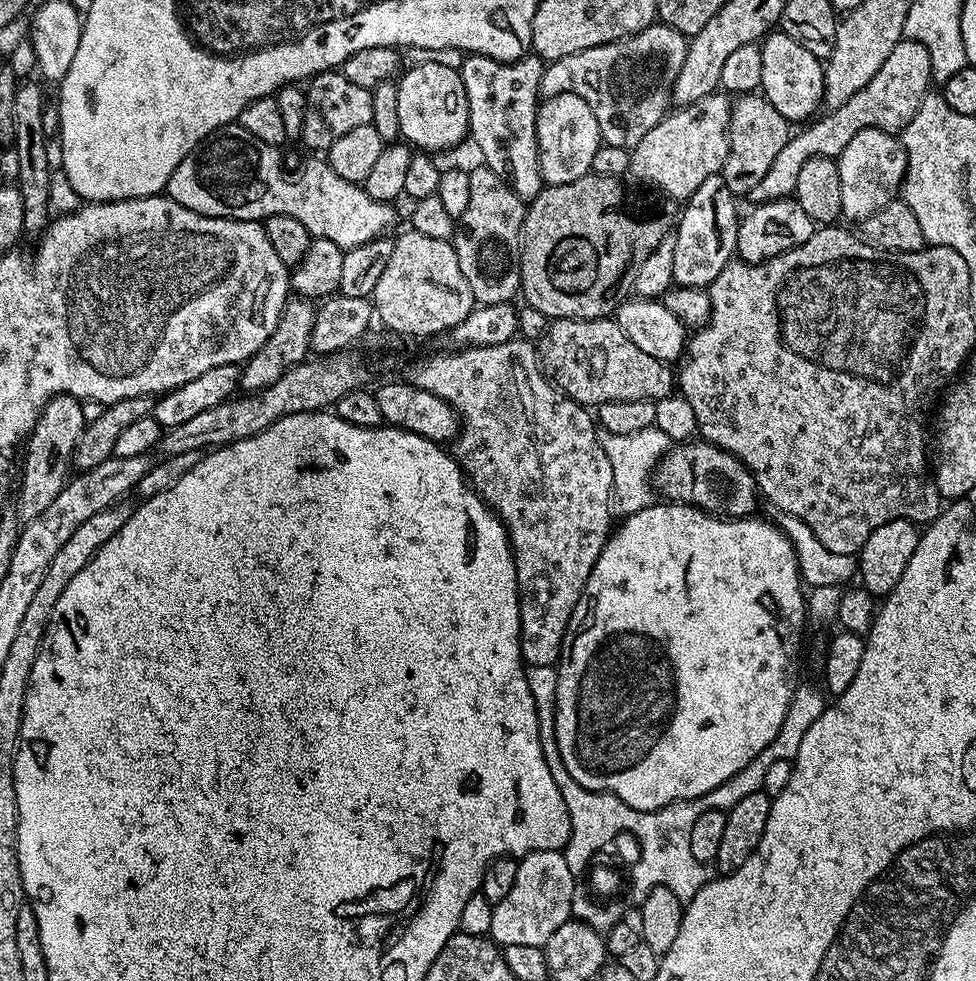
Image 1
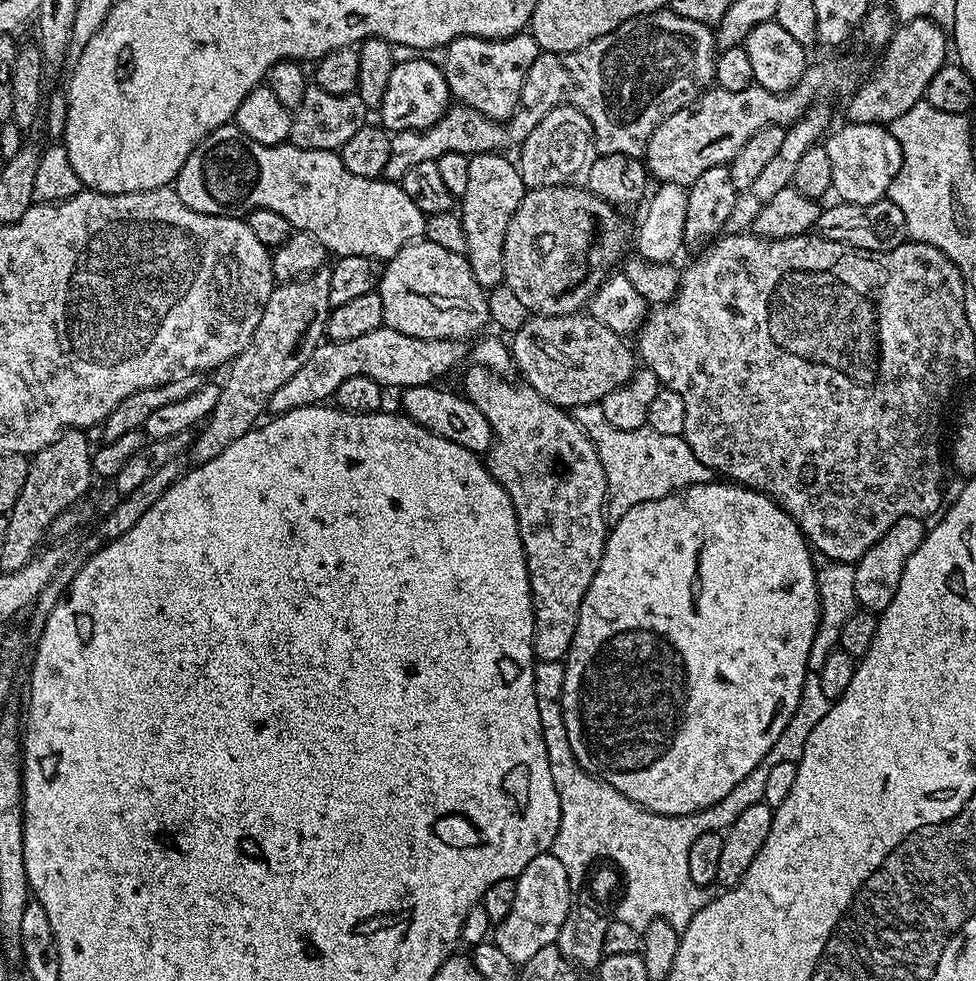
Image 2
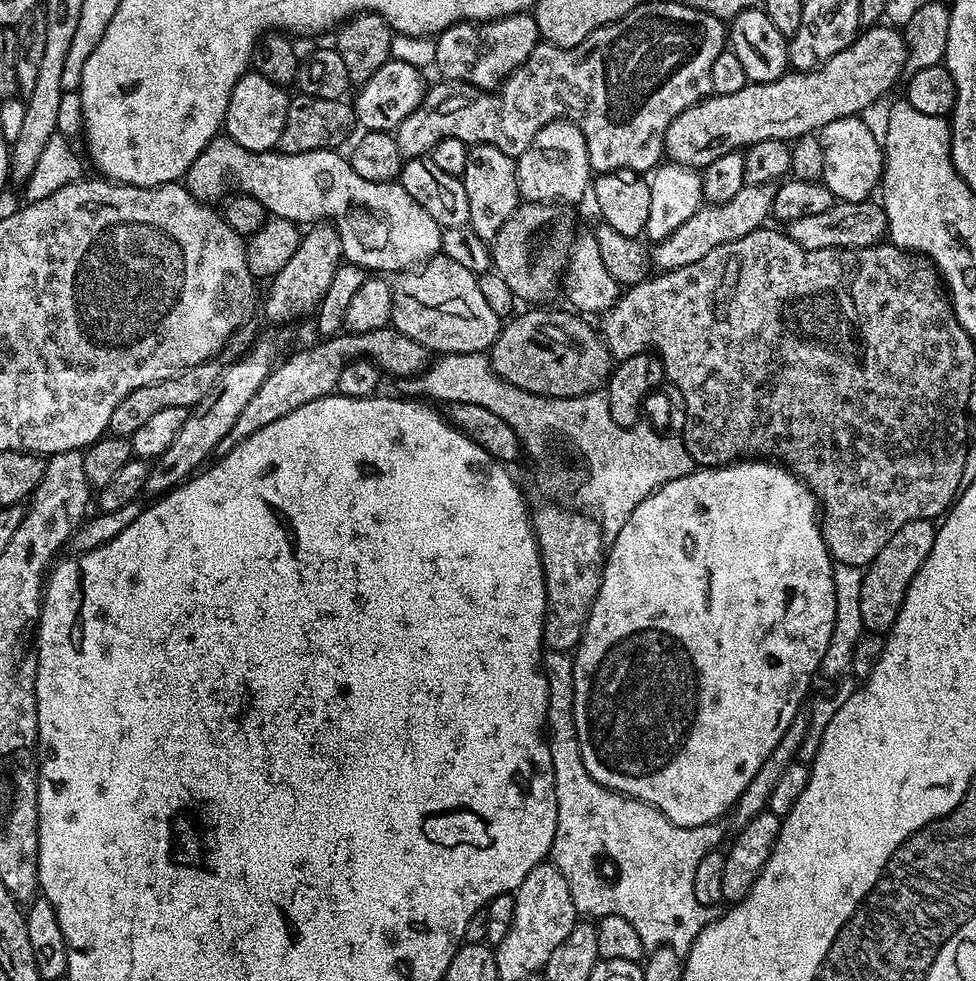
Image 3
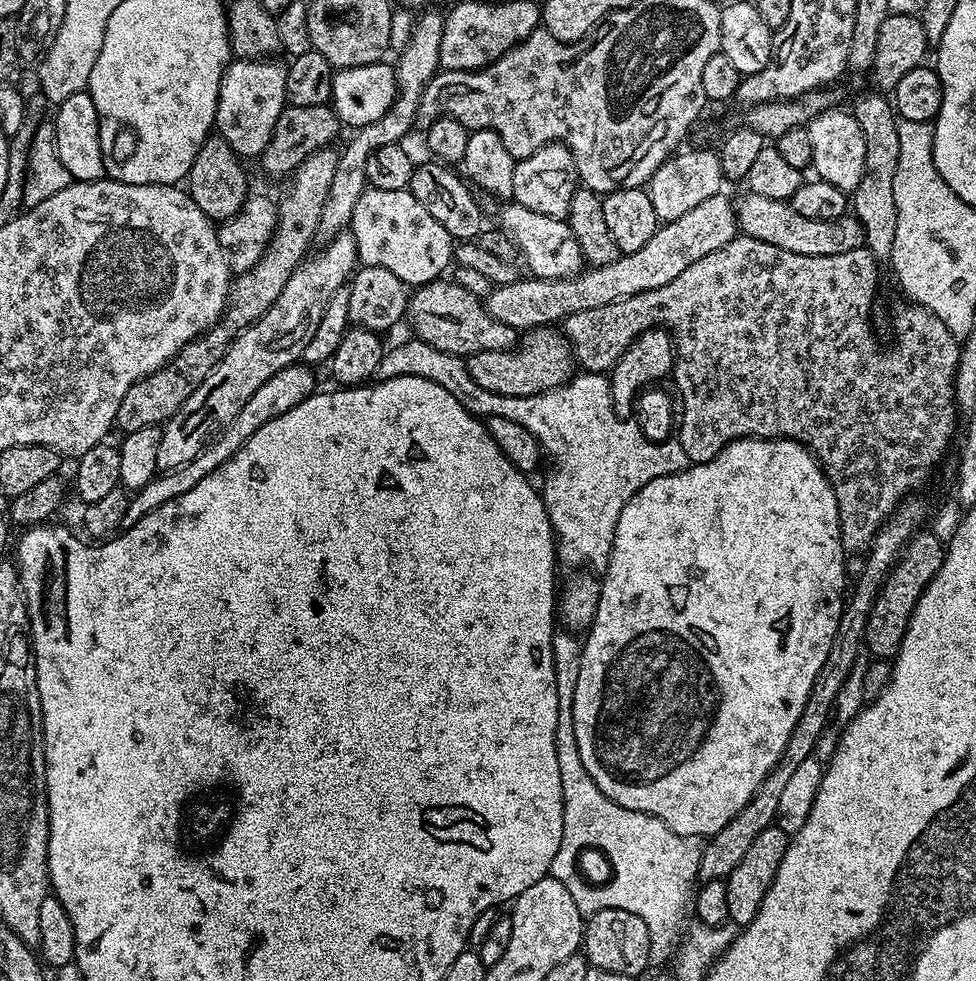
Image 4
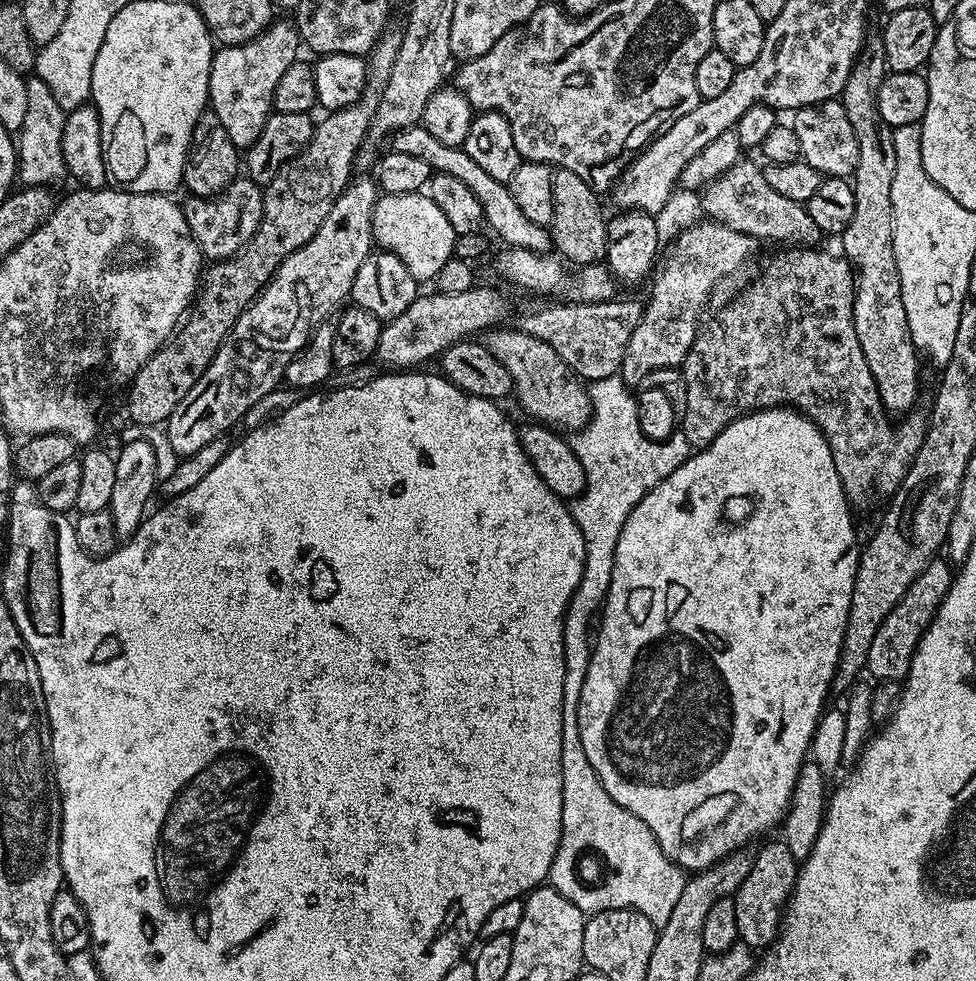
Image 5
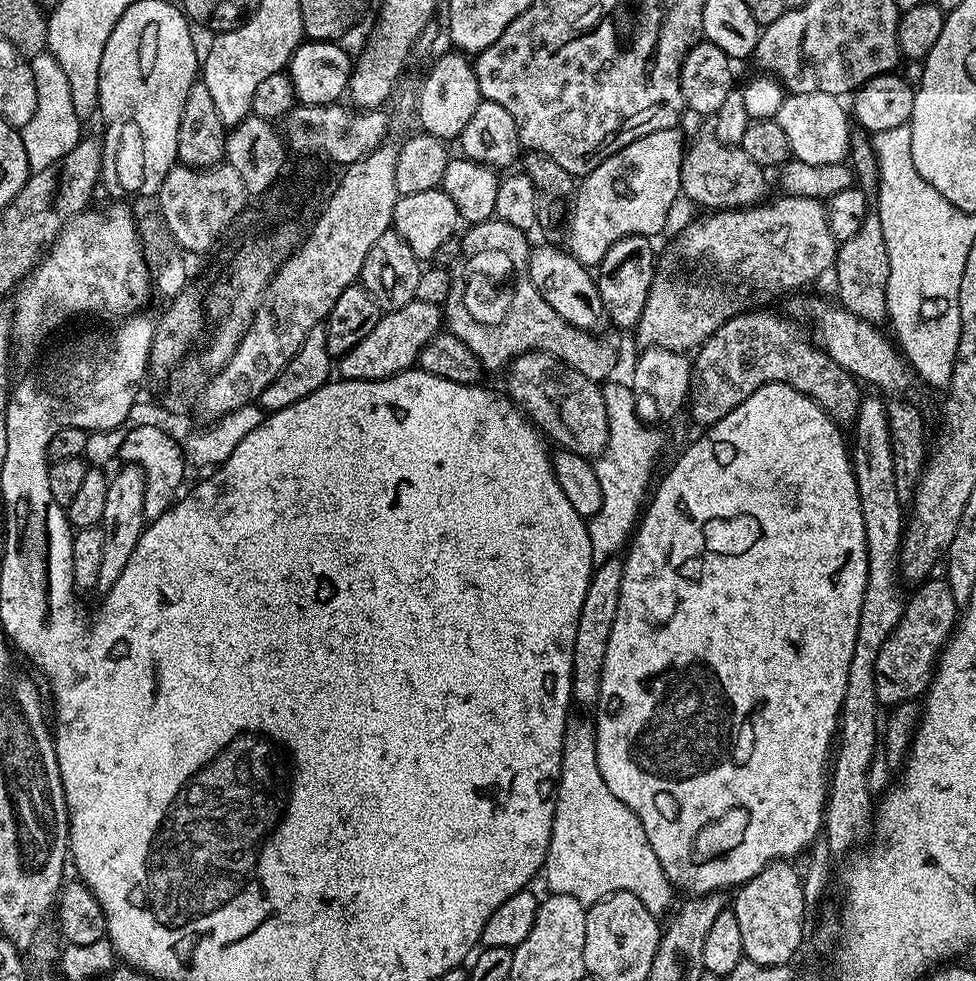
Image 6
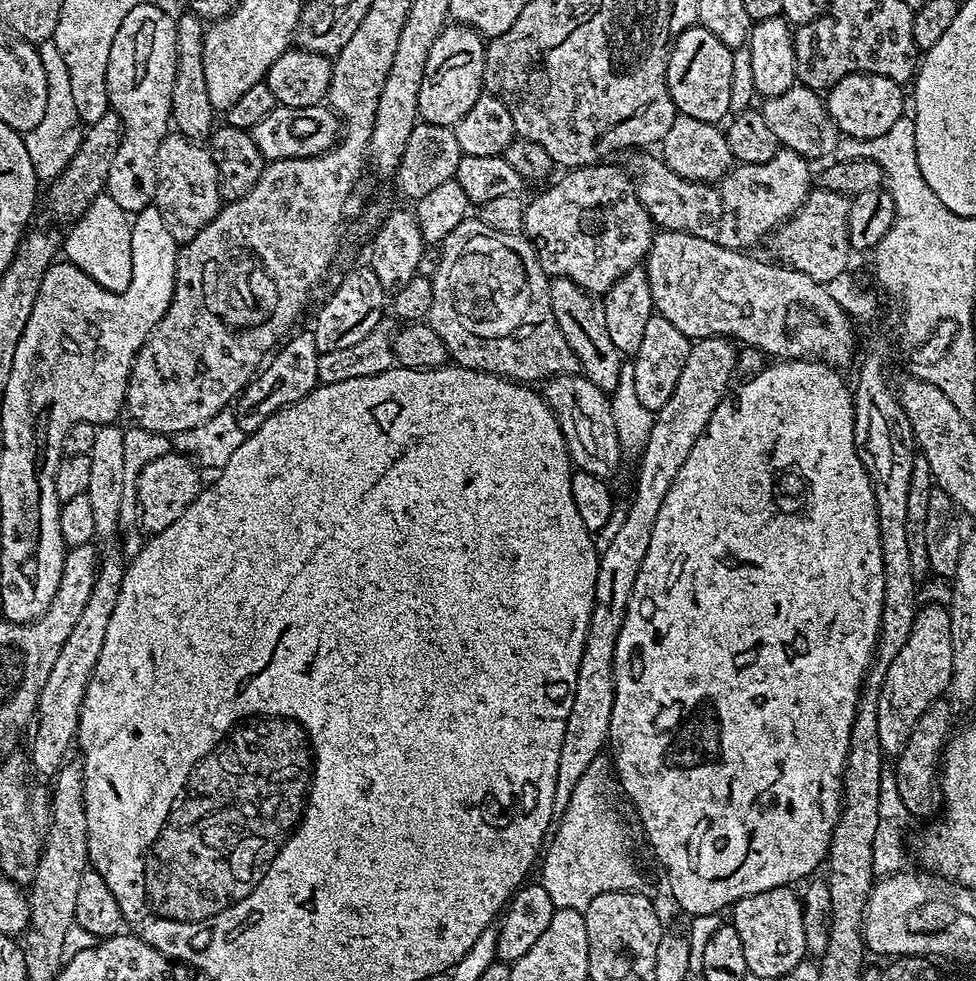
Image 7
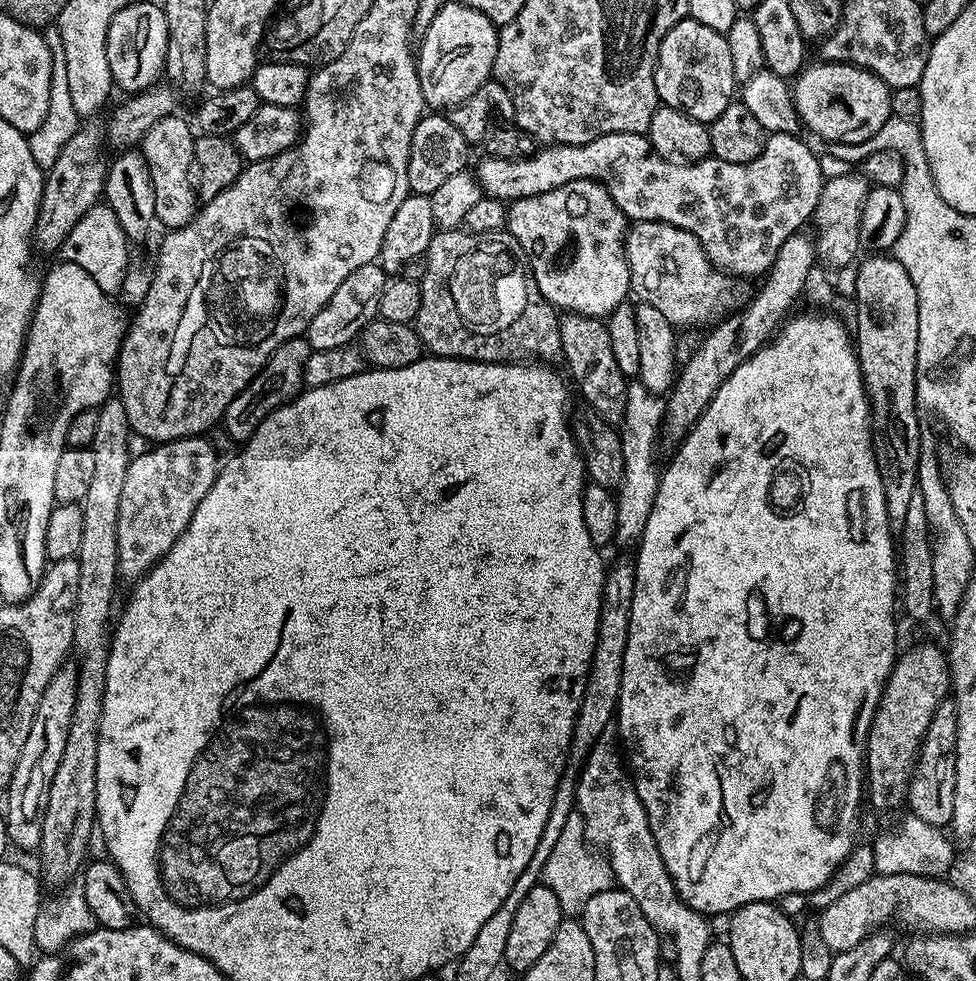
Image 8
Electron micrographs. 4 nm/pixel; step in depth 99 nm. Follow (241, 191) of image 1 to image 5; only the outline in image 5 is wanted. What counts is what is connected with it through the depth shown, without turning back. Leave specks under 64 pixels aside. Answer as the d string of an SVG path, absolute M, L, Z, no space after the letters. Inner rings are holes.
M423 191L381 195L372 211L372 238L383 251L393 252L398 258L402 258L402 262L406 262L406 270L410 270L417 282L435 281L438 270L442 270L442 266L446 266L446 262L453 259L458 248L454 226L450 226L446 214L442 214L442 209Z

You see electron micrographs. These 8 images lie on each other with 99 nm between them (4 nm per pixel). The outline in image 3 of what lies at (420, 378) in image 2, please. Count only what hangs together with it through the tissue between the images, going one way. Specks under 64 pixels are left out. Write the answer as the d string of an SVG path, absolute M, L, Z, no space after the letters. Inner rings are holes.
M391 326L369 332L337 334L319 342L321 344L312 344L309 348L294 353L293 356L285 355L277 363L266 378L266 382L262 382L262 386L254 390L254 398L246 402L242 414L238 414L238 422L234 422L230 434L226 434L222 442L218 442L217 453L229 452L234 446L250 438L250 434L258 434L262 426L270 426L270 422L278 422L278 418L290 414L290 410L298 410L298 406L306 406L306 402L314 402L323 396L333 395L336 391L338 374L342 372L346 362L355 360L357 356L365 356L367 360L372 360L380 367L381 373L388 375L389 372L390 375L396 376L395 378L415 377L430 360L427 348L414 342L414 338L406 338Z

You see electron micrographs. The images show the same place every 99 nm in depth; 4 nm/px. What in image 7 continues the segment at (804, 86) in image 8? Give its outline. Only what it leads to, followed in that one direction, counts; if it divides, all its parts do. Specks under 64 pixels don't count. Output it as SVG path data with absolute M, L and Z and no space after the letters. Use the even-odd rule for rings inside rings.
M855 72L827 89L828 113L845 137L853 140L878 138L878 134L886 134L886 130L890 130L890 126L905 115L904 91L901 85L885 76Z

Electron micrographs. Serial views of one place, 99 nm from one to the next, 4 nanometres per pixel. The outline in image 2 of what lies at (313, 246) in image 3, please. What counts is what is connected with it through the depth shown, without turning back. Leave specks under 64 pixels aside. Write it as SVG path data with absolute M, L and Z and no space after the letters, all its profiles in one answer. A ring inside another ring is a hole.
M322 267L314 273L309 273L299 280L290 280L277 283L267 299L266 306L263 308L262 319L255 330L255 336L244 351L232 360L227 369L226 380L220 387L219 400L211 416L205 423L205 430L193 439L193 444L188 454L188 458L193 465L205 464L212 458L218 457L222 451L230 446L231 442L236 442L243 434L257 425L261 419L260 413L267 411L268 402L274 392L286 382L294 378L294 374L302 370L307 359L314 354L319 344L323 343L327 331L328 316L331 312L330 302L330 274L331 269Z

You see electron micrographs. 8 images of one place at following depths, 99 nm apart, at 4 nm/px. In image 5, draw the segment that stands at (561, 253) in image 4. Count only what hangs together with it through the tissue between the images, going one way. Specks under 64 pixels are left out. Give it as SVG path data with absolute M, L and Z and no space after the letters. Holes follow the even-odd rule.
M423 126L393 132L390 136L391 142L391 151L398 154L414 154L414 158L422 158L422 162L430 165L433 173L450 174L454 178L466 182L466 186L470 186L470 190L478 198L478 202L482 202L485 225L489 229L492 227L504 239L505 245L535 252L548 252L552 248L551 231L543 224L530 222L530 218L526 218L526 214L522 214L518 202L514 202L507 183L490 178L490 174L486 174L486 170L482 170L482 166L478 166L478 162L474 162L474 158L470 158L470 154L466 154L466 150L462 146L455 148L438 142L438 138L434 138L434 134L430 134L430 130L426 130Z

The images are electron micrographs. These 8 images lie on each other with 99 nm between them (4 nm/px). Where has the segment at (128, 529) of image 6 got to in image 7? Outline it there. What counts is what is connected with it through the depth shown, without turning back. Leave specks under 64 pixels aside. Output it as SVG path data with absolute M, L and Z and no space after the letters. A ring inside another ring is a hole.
M108 552L105 556L103 553L96 569L94 590L90 590L90 599L86 602L86 610L82 610L78 626L70 630L70 638L66 638L62 650L58 650L58 659L50 669L50 678L46 678L46 686L42 686L34 723L30 728L32 741L28 744L28 752L32 755L31 767L36 767L48 778L56 776L68 756L68 747L73 747L84 691L96 668L98 654L102 654L102 642L106 642L106 626L110 626L110 614L114 614L114 606L122 590L125 567L125 557L120 557L116 552Z

